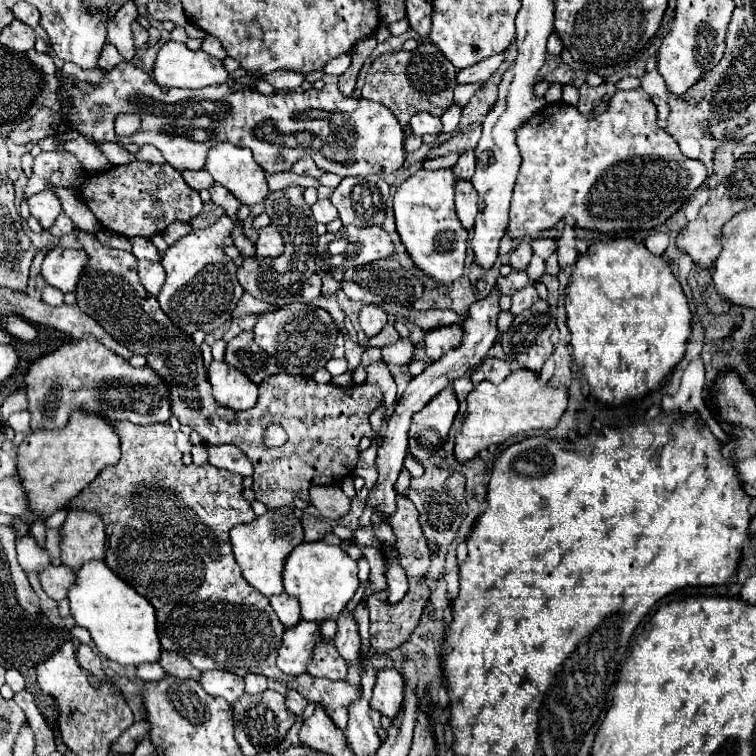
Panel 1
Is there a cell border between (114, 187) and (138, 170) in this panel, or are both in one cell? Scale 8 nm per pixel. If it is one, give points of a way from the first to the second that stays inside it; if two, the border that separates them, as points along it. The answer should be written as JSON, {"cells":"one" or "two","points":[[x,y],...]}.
{"cells":"one","points":[[117,184]]}

